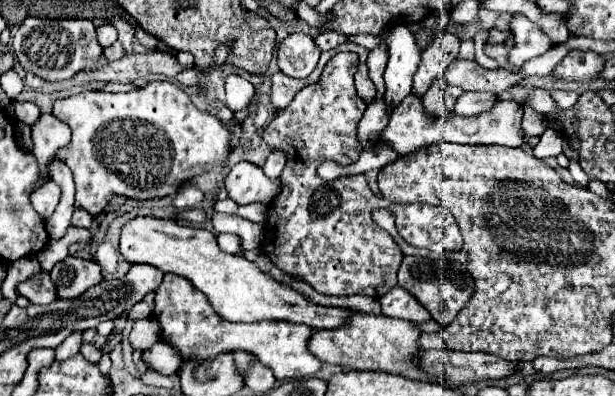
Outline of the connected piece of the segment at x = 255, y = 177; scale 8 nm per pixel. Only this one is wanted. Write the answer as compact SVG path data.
M237 163L225 177L225 189L237 205L269 205L281 193L281 181L269 179L263 169L253 163Z

